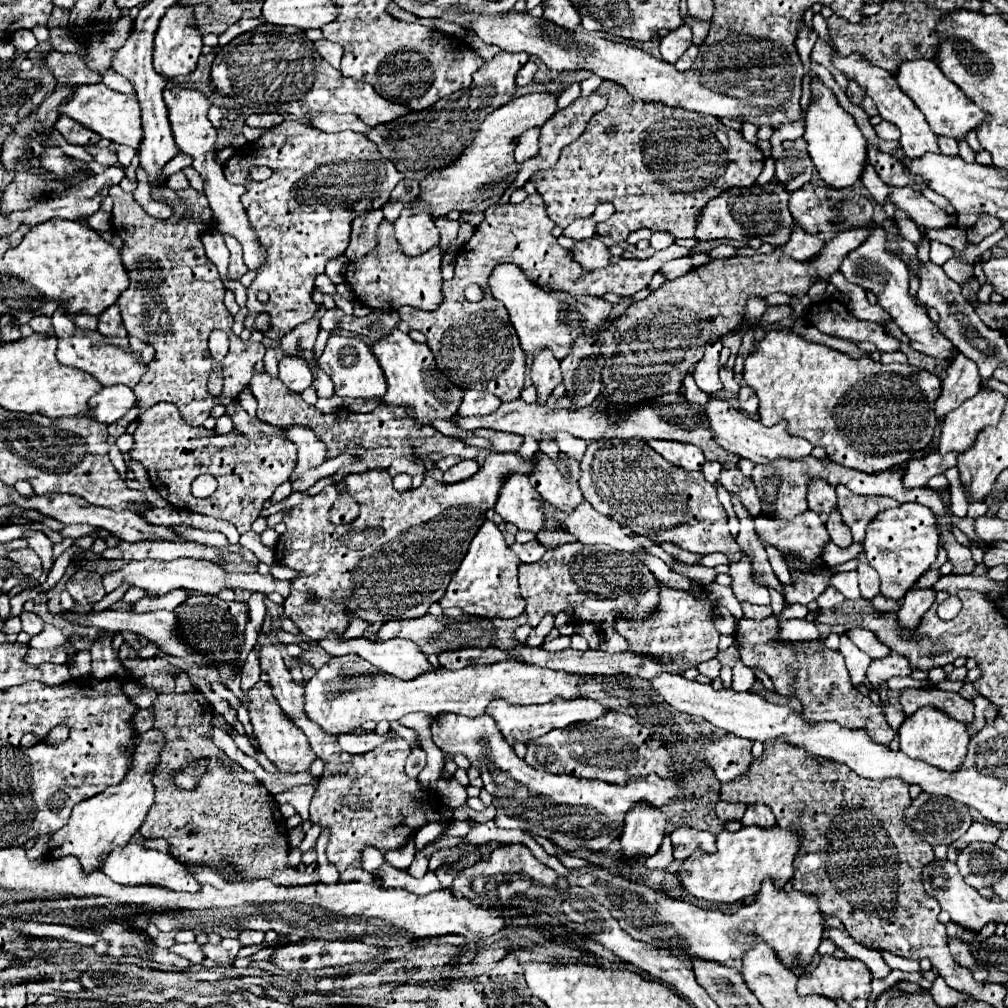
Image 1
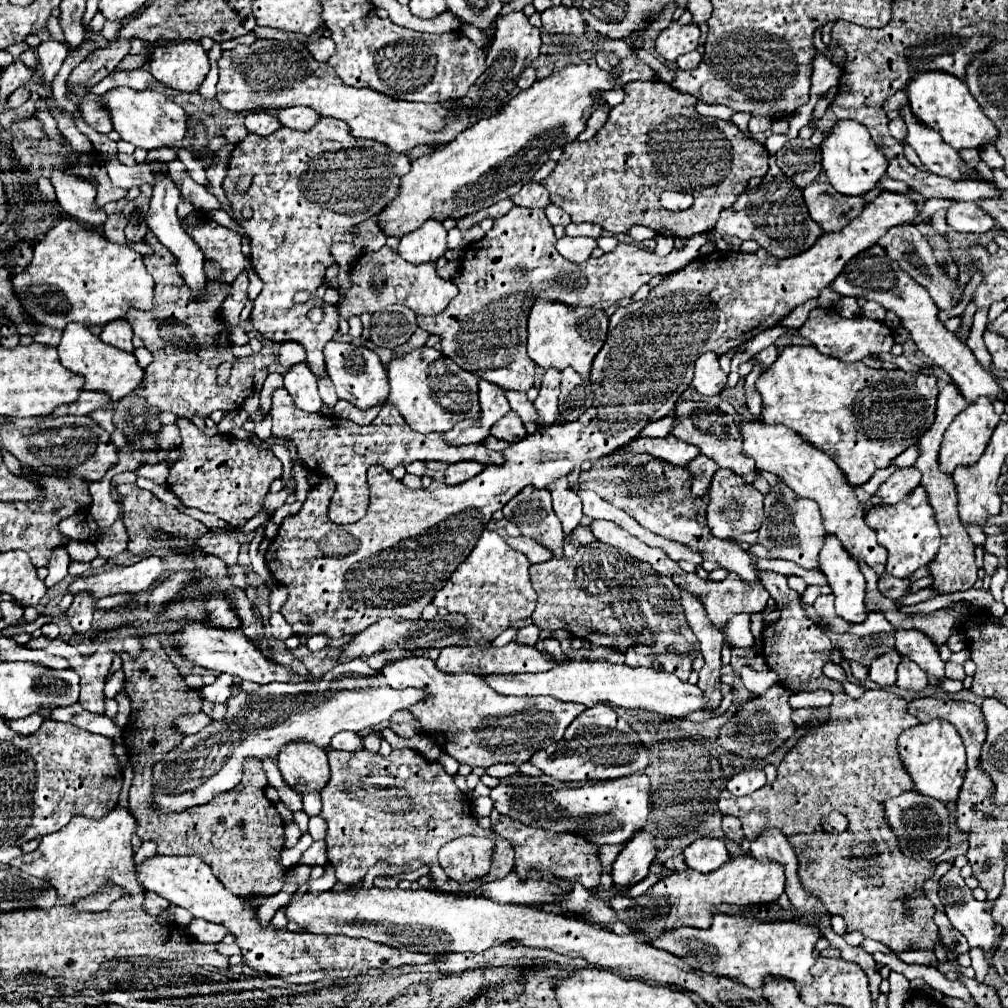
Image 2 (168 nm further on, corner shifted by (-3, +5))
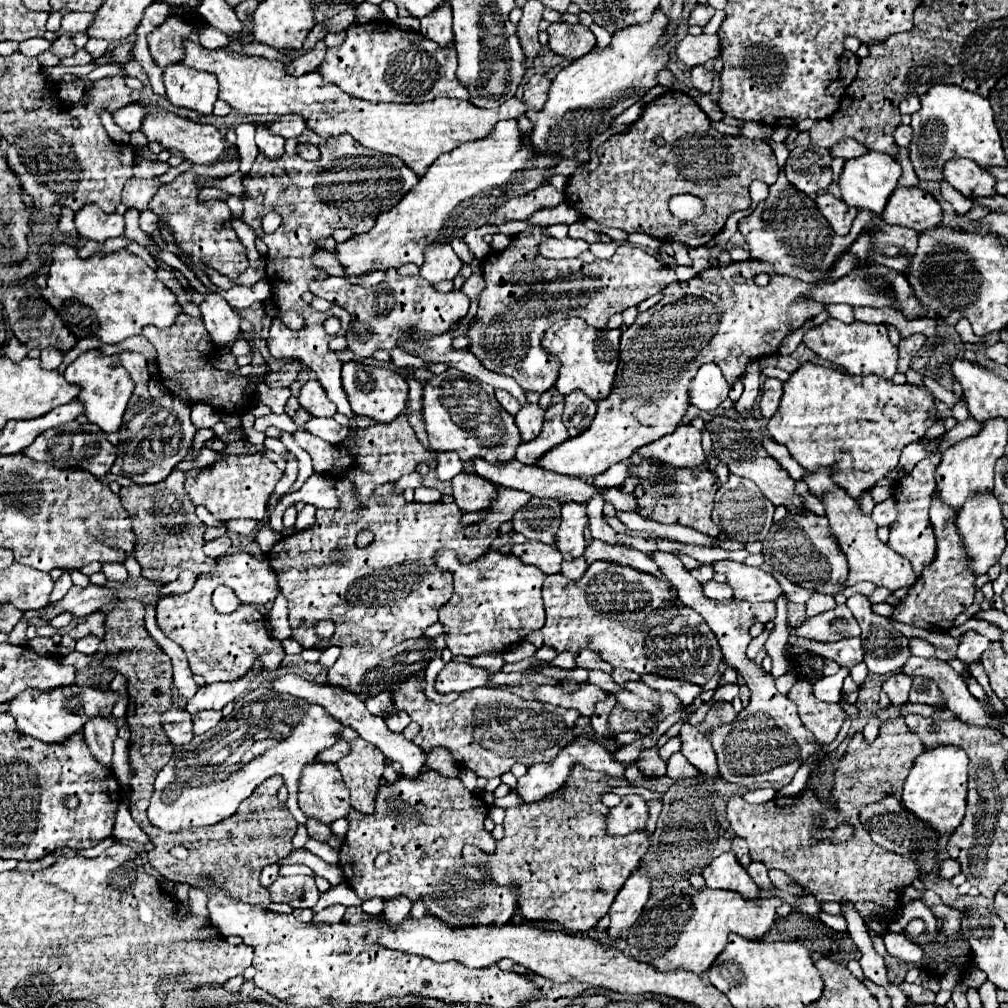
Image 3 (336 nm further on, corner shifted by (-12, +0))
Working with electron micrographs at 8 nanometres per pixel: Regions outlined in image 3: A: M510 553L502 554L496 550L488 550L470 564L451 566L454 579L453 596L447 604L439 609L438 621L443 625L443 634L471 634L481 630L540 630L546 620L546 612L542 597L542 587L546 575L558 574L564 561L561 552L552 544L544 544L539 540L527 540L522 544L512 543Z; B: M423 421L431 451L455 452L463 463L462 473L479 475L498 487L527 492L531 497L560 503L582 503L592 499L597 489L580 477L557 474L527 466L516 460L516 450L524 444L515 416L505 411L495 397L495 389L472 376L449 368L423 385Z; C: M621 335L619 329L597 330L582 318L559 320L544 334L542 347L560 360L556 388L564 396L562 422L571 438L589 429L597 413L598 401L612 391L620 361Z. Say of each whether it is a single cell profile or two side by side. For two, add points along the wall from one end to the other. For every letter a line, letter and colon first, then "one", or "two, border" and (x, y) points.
A: two, border (509, 553), (512, 553), (525, 563), (532, 564), (545, 575)
B: two, border (515, 460), (494, 464), (477, 458), (473, 466), (478, 474)
C: two, border (564, 396), (571, 391), (579, 389), (597, 402)

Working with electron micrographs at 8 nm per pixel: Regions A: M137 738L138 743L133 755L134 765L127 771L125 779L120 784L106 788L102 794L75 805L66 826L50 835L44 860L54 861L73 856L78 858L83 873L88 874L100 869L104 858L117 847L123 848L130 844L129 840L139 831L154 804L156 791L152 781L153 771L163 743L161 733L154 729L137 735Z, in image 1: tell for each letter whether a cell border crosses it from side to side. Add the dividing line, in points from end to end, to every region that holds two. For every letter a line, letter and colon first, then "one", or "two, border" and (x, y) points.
A: one

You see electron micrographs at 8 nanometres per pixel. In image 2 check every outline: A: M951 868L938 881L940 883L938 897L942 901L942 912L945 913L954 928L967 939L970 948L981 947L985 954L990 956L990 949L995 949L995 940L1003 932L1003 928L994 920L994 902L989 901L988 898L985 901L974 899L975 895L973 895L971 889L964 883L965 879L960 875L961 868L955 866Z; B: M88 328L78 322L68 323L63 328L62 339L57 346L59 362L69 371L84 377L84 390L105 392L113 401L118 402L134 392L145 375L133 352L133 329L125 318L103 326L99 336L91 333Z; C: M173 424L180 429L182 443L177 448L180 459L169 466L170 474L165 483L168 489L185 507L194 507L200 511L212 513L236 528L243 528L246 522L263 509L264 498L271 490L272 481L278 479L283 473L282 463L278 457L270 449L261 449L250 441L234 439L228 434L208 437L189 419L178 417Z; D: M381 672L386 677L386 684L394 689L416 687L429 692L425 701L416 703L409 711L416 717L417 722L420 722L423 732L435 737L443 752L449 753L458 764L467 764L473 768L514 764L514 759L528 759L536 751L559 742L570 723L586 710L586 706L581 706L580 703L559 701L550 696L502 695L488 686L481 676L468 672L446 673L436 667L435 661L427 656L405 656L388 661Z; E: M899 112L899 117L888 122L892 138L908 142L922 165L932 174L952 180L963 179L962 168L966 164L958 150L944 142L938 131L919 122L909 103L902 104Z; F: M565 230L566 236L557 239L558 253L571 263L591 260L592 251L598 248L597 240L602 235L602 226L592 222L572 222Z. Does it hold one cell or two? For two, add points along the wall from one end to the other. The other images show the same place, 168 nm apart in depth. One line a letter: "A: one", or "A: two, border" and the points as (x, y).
A: one
B: two, border (98, 336), (109, 345), (132, 352)
C: one
D: one
E: two, border (900, 115), (906, 127), (905, 140)
F: two, border (566, 236), (586, 235), (596, 240)

